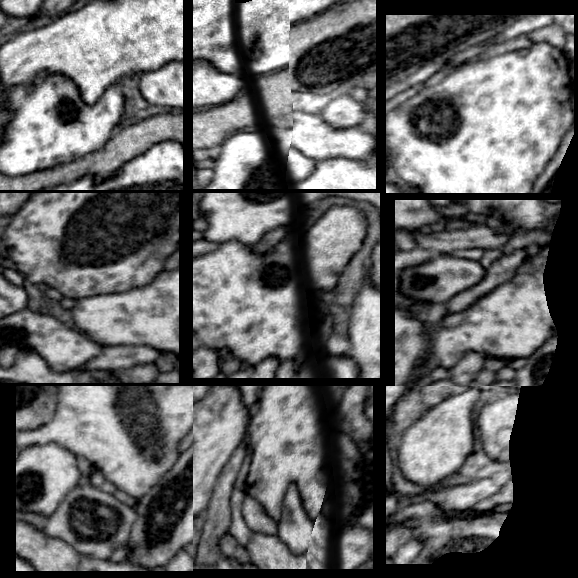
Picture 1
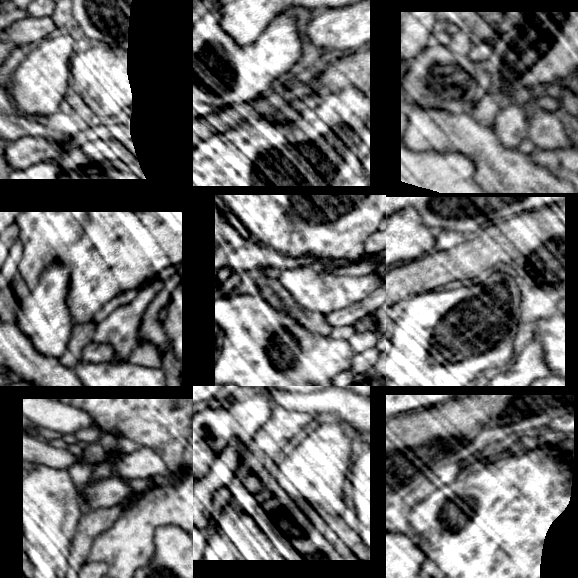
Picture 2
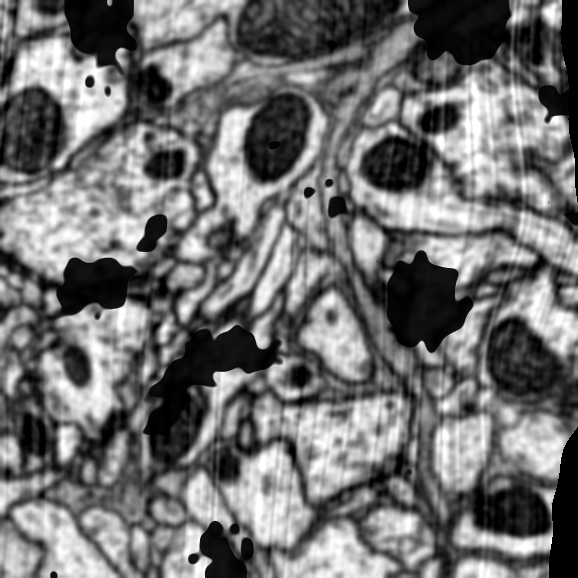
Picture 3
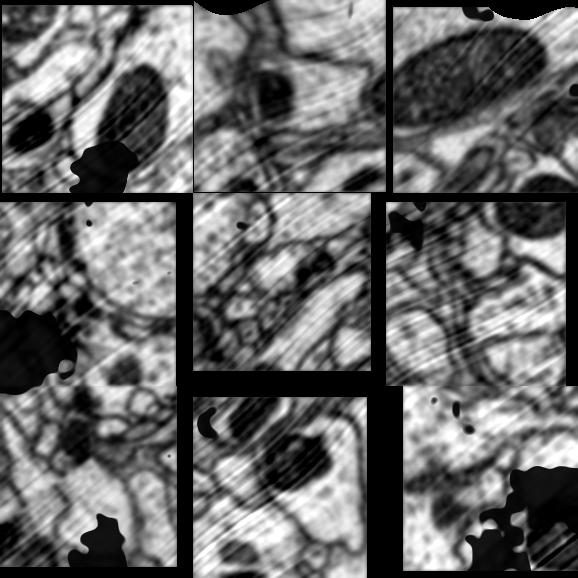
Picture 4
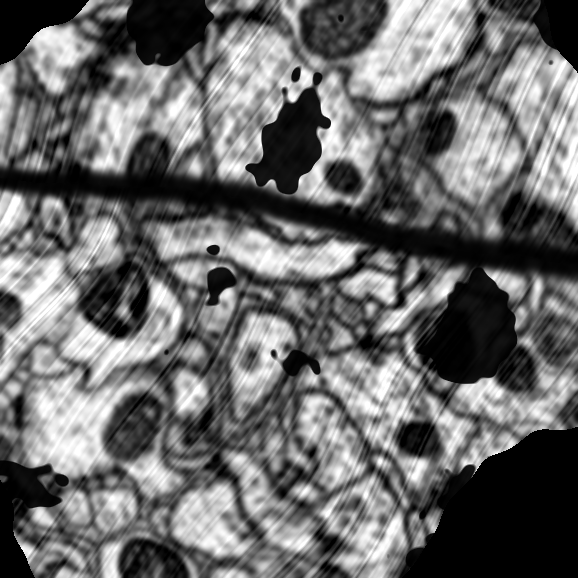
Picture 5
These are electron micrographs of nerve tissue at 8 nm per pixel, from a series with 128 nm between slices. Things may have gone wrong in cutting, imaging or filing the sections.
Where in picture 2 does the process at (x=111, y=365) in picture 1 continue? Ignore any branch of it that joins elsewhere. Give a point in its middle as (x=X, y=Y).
(x=347, y=317)

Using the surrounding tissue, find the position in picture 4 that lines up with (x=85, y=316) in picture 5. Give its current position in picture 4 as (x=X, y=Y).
(x=291, y=493)

